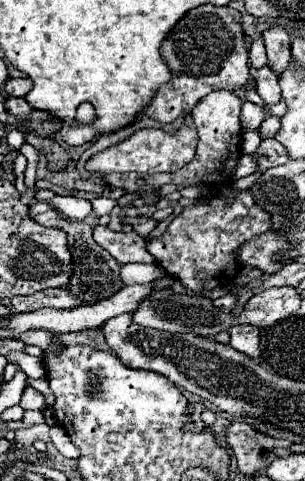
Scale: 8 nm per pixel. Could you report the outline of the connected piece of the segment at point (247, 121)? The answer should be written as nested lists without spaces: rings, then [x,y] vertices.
[[[247,100],[243,102],[243,110],[241,110],[241,126],[243,126],[243,130],[259,128],[263,118],[265,118],[263,106],[257,106],[257,104],[247,102]]]

